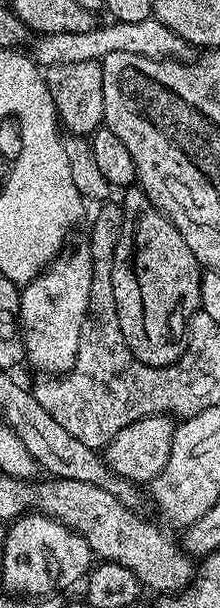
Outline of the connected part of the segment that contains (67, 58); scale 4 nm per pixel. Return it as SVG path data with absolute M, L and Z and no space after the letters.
M153 16L140 23L124 23L111 20L110 25L95 24L92 31L76 31L75 33L48 33L39 36L33 42L32 57L39 66L49 67L64 63L101 62L103 57L112 55L115 51L124 51L127 55L144 55L159 59L187 60L191 56L192 47L180 35L176 35L164 23L160 23Z

